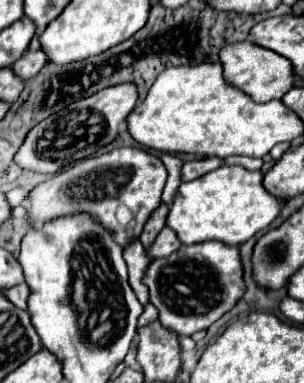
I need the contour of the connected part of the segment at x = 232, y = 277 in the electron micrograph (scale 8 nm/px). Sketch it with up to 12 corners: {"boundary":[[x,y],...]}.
{"boundary":[[215,240],[153,260],[159,322],[209,328],[241,298],[239,248]]}

